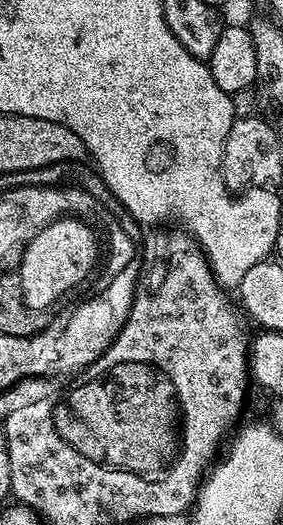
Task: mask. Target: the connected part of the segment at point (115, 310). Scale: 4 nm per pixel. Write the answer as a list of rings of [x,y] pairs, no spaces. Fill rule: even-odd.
[[[137,260],[130,261],[128,267],[124,267],[124,271],[120,271],[120,275],[116,275],[116,279],[104,287],[98,301],[90,301],[90,305],[85,305],[82,300],[77,302],[78,313],[74,313],[74,321],[70,321],[66,337],[62,337],[62,353],[66,353],[66,357],[62,357],[62,365],[67,371],[86,369],[96,359],[100,359],[100,355],[104,355],[104,351],[108,351],[110,344],[118,338],[118,332],[130,314],[134,292],[140,286],[138,264]]]

